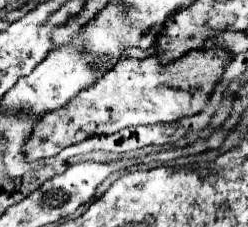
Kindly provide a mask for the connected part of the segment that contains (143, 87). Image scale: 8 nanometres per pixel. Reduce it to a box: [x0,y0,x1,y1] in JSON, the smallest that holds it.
[23,46,231,162]

